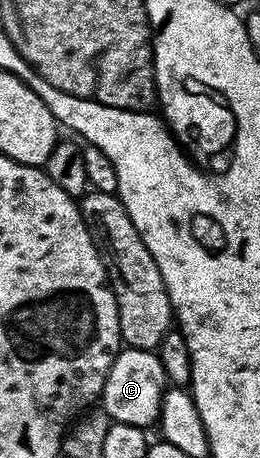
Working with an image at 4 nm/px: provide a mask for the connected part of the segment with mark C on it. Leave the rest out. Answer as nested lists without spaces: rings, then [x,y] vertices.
[[[124,346],[115,356],[105,377],[101,407],[114,422],[151,429],[158,424],[164,390],[165,376],[158,354],[155,351]]]

